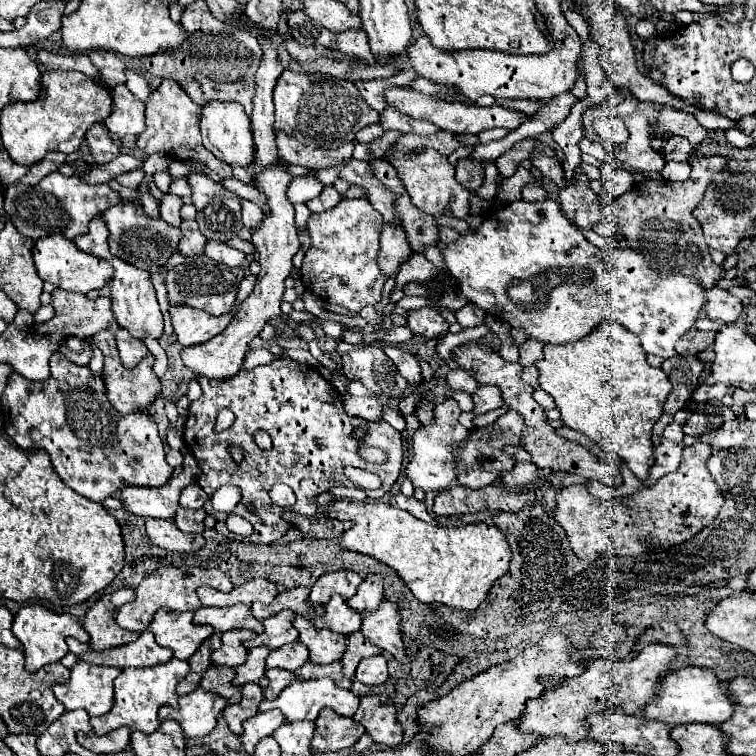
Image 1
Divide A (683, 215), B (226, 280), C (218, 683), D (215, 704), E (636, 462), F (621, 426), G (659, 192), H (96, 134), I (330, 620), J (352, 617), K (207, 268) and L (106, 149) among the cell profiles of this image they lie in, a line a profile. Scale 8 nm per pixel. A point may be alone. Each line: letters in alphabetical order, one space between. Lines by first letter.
A G
B K
C
D
E F
H L
I J

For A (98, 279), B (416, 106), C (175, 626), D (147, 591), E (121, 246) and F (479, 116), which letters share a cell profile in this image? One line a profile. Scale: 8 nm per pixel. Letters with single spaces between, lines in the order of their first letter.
A
B F
C
D
E

